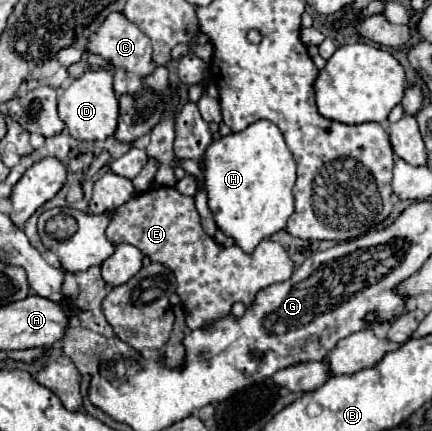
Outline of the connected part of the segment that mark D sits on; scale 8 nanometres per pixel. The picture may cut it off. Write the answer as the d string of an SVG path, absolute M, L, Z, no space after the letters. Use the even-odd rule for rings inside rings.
M88 70L82 78L74 80L58 96L58 114L76 140L106 140L112 136L118 120L118 96L112 88L112 74L108 70Z

